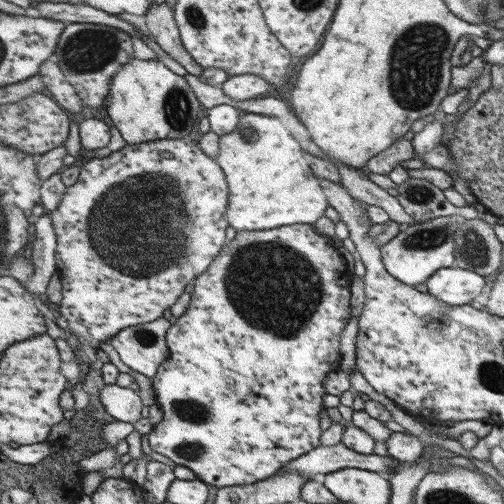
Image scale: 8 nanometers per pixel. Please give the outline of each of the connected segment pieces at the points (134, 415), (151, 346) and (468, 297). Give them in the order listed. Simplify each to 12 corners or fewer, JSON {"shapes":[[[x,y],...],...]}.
{"shapes":[[[109,384],[101,398],[116,420],[136,424],[146,408],[139,392]],[[172,322],[125,328],[110,339],[124,363],[153,378],[173,356]],[[441,268],[426,292],[457,308],[470,305],[486,282],[480,273]]]}

